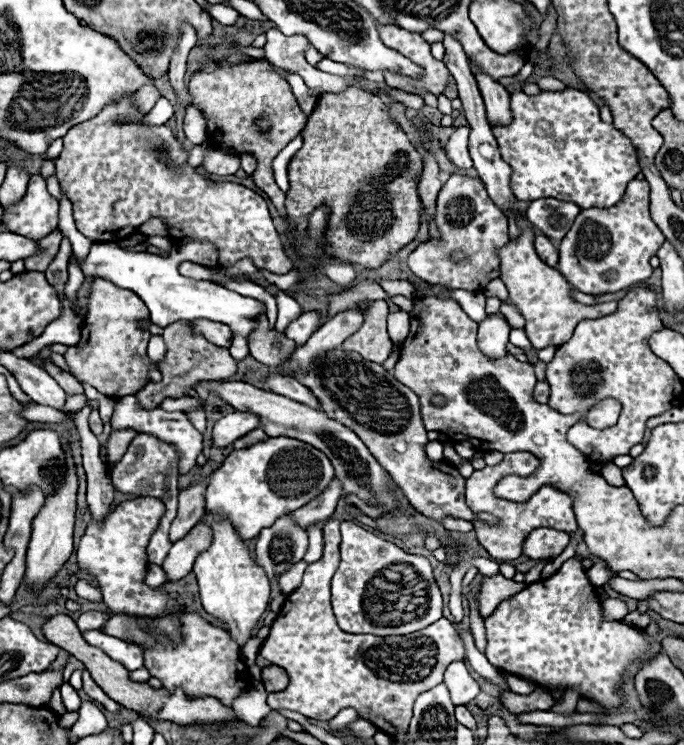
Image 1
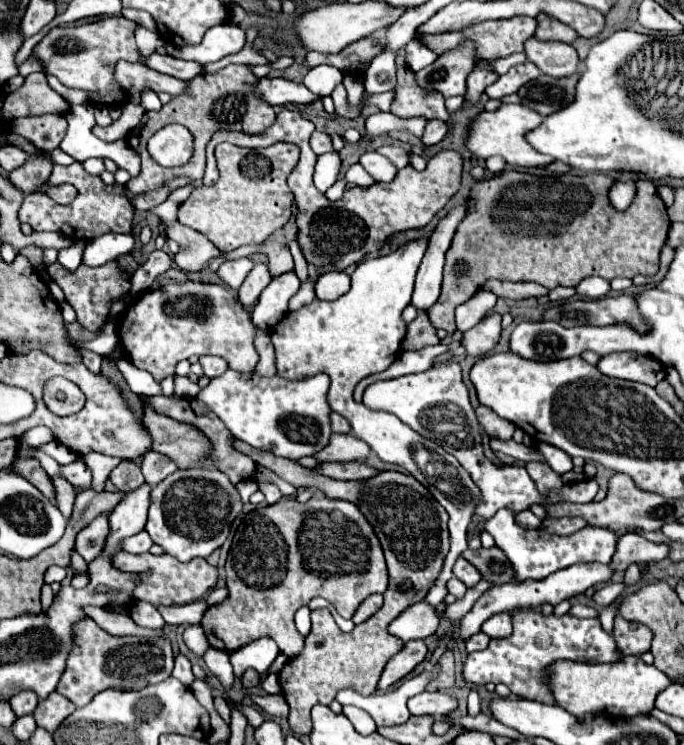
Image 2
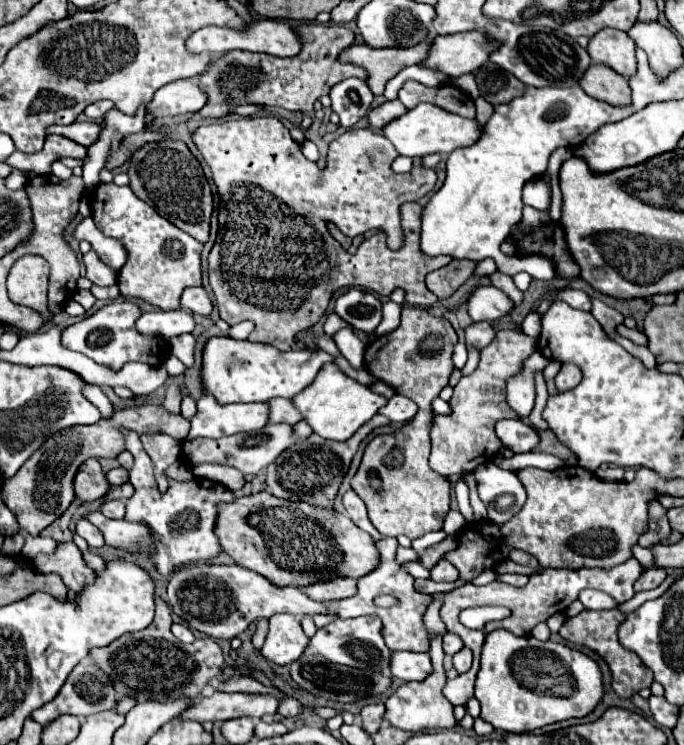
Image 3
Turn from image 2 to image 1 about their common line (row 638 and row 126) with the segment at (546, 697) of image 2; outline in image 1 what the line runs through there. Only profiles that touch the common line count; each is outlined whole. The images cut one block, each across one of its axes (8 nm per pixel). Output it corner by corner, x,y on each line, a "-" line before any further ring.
566,88
562,92
542,90
536,96
528,96
522,90
510,94
512,122
508,126
492,126
492,134
498,140
502,158
512,168
512,188
518,200
538,200
538,198
558,198
564,202
574,202
582,210
586,208
610,208
614,206
626,190
626,184
636,178
640,164
636,158
636,148
630,138
626,138
612,124
602,122
598,106
592,98
580,90

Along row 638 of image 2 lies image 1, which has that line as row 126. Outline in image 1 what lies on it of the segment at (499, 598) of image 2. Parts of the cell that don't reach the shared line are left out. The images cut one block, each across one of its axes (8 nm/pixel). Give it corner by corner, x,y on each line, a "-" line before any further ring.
462,126
450,136
450,140
444,146
448,160
456,168
472,168
472,160
468,154
468,134
470,134
468,126

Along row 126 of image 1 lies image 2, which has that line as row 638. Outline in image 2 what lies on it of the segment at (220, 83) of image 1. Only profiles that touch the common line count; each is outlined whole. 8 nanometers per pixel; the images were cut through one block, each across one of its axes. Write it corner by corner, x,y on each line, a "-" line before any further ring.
316,490
306,504
300,504
294,498
282,498
274,506
260,506
246,514
234,534
234,542
226,560
226,574
228,598
218,606
208,608
202,618
202,628
210,646
224,652
234,652
252,640
268,636
288,658
294,658
304,647
304,637
294,630
294,614
300,606
306,606
312,598
322,596
336,606
342,618
352,618
364,598
376,592
382,594
388,588
384,552
370,522
364,518
364,514
360,514
356,504
346,500
330,500
320,490

